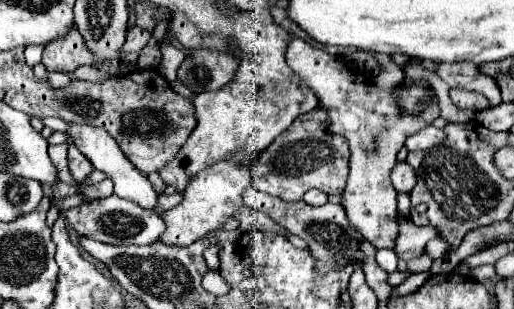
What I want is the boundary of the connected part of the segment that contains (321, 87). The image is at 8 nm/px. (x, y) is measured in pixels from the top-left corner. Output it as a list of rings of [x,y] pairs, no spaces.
[[[295,35],[289,39],[285,57],[287,65],[311,87],[321,107],[327,111],[331,121],[329,131],[339,133],[349,141],[351,173],[343,193],[343,205],[345,213],[349,213],[349,221],[353,221],[357,231],[377,249],[393,249],[393,241],[397,237],[397,191],[393,189],[389,173],[393,169],[393,163],[397,163],[397,153],[405,145],[405,139],[425,129],[439,117],[441,109],[435,91],[429,87],[427,107],[421,113],[413,115],[397,105],[397,93],[401,91],[401,85],[381,89],[371,81],[367,73],[355,69],[355,63],[343,57],[339,61],[325,49],[311,47],[307,41]]]

